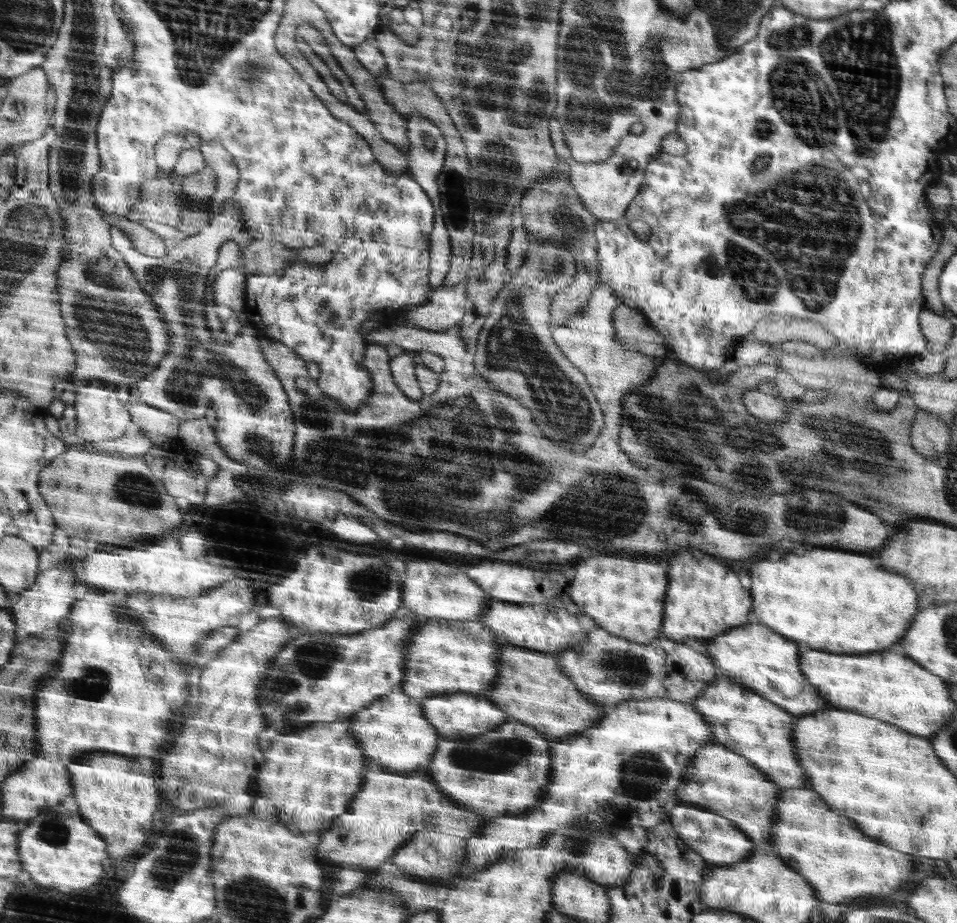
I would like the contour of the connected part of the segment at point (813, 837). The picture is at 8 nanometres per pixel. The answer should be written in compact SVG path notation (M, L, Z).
M783 788L778 812L770 848L812 883L822 904L838 905L848 898L895 893L914 870L910 856L866 835L852 819L830 808L816 791Z

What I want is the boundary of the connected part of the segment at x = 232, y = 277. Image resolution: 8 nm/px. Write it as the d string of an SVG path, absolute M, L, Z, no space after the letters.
M225 269L216 277L216 297L219 304L233 309L245 309L248 302L247 275L238 269Z

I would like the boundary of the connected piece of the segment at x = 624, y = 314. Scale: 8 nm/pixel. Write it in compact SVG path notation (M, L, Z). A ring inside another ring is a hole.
M622 303L617 310L614 310L613 322L617 332L617 341L623 347L641 351L650 357L664 357L666 340L654 330L644 314Z

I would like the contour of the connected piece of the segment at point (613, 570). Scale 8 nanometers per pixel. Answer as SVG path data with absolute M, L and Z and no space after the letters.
M616 555L578 558L568 594L572 602L610 634L647 643L662 636L664 597L668 589L667 565L658 560L626 559Z

